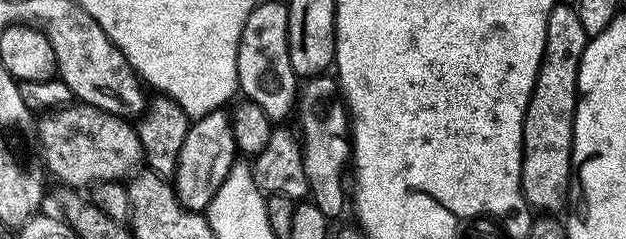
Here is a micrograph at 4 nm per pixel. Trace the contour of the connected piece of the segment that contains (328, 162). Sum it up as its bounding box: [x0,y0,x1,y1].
[296,76,351,219]

